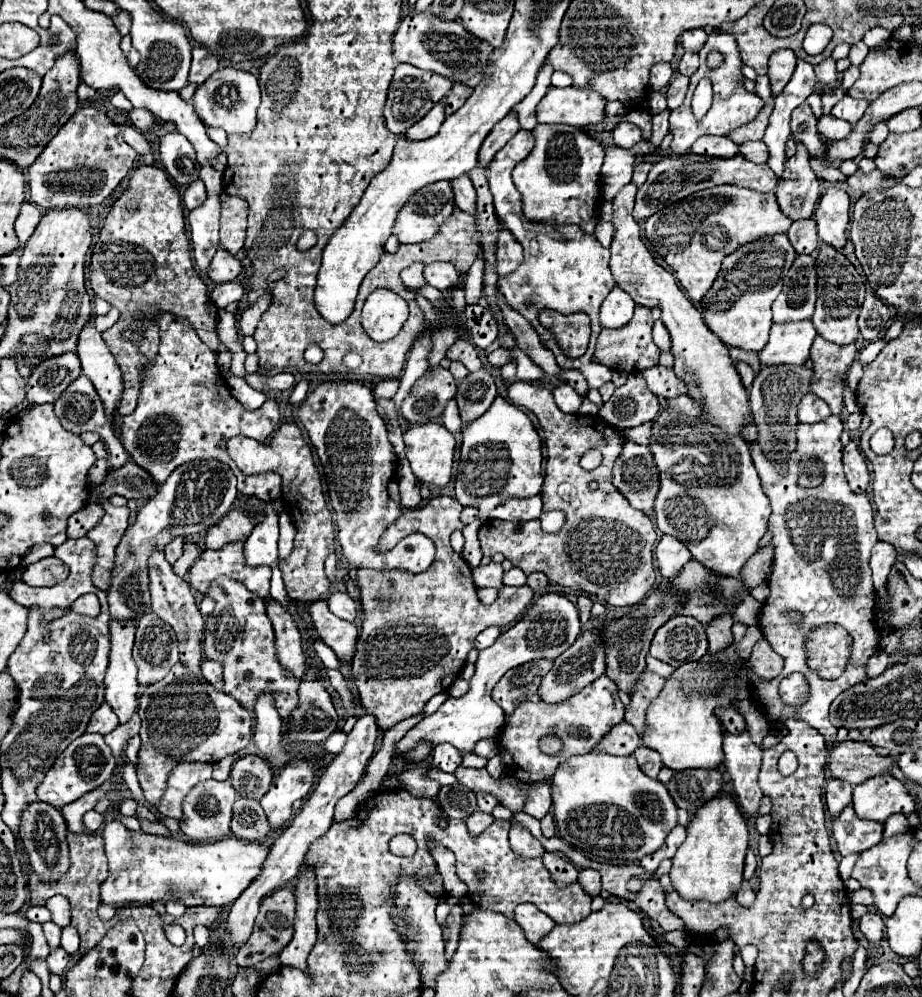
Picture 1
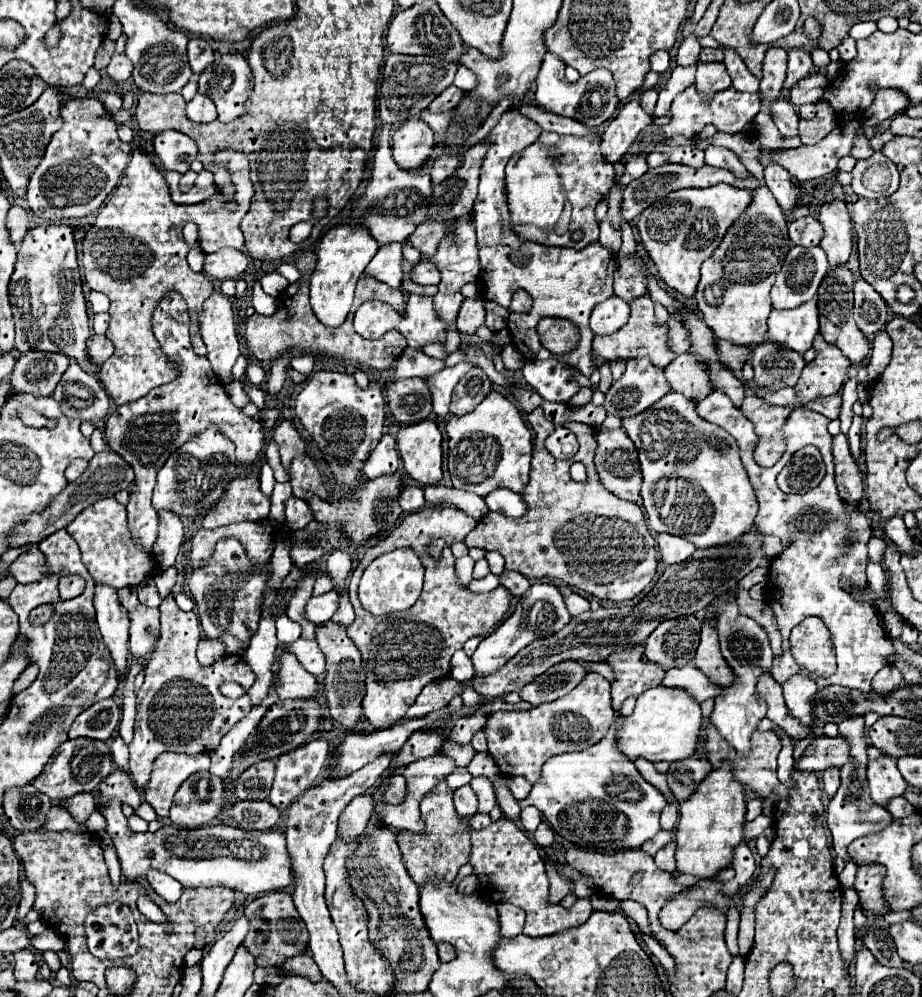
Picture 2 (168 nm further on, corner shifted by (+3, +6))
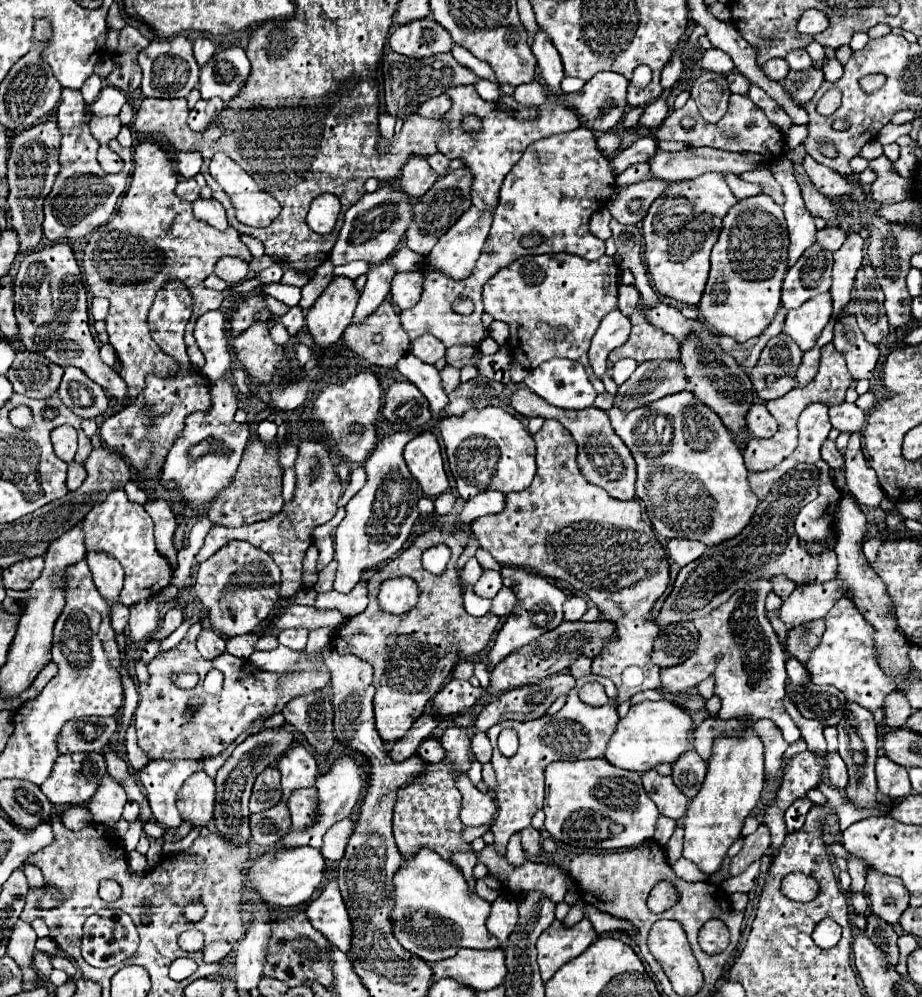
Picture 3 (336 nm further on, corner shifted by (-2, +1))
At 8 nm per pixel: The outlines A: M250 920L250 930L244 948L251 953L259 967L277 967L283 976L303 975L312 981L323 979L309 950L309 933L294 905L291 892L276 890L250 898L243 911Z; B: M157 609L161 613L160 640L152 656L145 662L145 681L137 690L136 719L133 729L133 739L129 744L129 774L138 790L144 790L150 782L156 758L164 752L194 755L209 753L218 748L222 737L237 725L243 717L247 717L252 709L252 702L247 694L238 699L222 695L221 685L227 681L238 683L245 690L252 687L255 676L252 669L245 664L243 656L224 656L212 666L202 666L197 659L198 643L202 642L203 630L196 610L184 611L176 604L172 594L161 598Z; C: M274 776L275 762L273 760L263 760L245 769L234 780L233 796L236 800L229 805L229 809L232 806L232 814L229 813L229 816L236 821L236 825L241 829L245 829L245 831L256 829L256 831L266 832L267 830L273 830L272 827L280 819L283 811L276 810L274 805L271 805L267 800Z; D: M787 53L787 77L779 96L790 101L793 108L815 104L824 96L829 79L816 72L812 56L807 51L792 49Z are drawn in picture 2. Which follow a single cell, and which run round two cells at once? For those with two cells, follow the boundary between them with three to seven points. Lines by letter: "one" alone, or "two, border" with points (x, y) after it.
A: two, border (308, 949), (306, 948), (300, 953), (289, 956), (278, 968)
B: one
C: two, border (236, 800), (251, 799), (266, 800)
D: two, border (816, 72), (810, 73), (801, 79), (790, 90), (788, 99)

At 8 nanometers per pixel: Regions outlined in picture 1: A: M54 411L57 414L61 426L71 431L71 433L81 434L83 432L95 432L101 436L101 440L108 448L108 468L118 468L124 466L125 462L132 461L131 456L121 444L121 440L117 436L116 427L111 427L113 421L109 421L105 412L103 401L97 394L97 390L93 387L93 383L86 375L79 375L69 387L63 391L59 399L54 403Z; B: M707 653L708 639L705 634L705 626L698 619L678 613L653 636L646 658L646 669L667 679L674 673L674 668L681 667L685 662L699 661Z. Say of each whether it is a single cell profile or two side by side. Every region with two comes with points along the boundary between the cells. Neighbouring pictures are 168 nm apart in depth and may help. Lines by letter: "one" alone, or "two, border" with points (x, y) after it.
A: one
B: two, border (649, 654), (667, 662), (673, 668)

